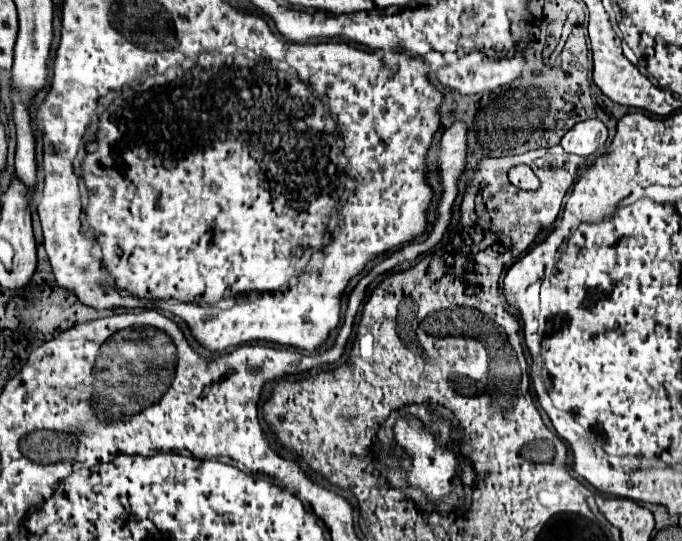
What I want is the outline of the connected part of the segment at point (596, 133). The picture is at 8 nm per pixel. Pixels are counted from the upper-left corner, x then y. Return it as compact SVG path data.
M598 118L584 120L584 122L578 122L572 130L564 134L562 148L570 154L592 156L604 148L606 138L608 138L608 130Z

